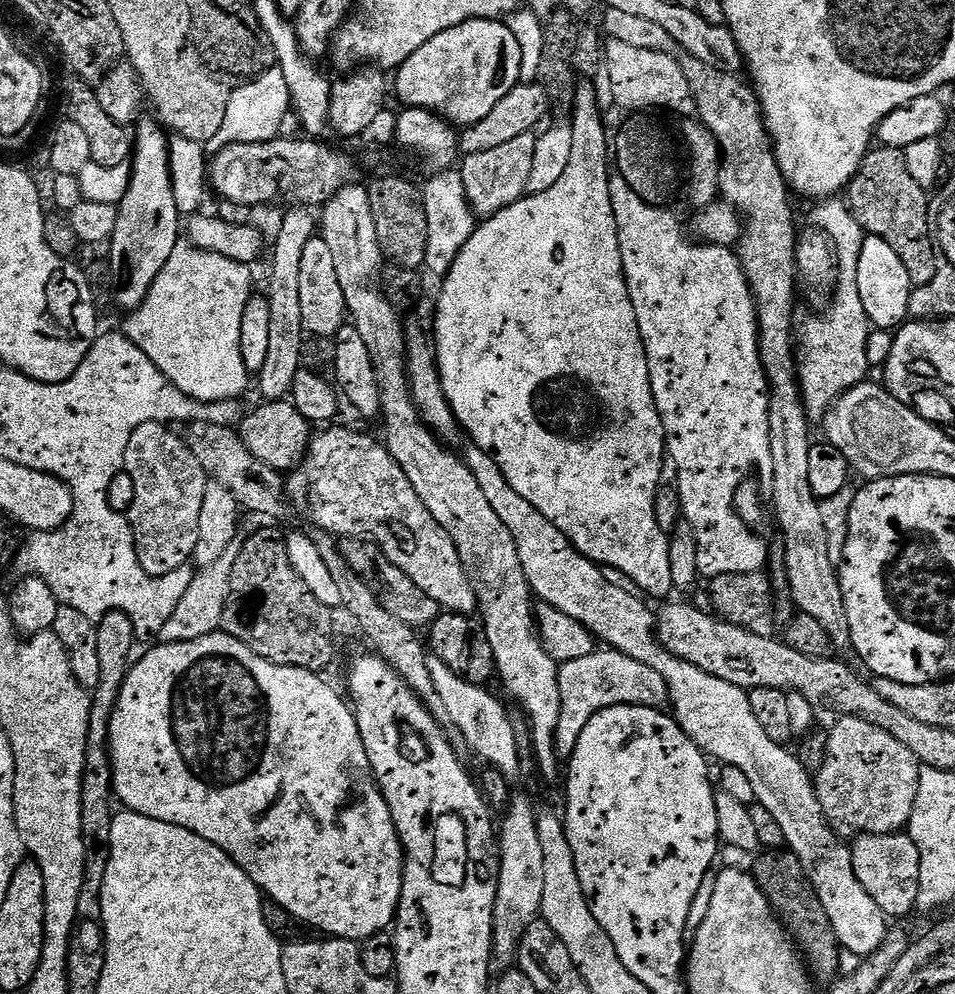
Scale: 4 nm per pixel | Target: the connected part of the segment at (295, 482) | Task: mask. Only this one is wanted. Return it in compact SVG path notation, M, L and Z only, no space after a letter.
M328 426L311 437L308 442L308 451L303 460L291 469L290 475L286 480L286 496L292 504L309 520L313 525L313 529L321 532L328 532L331 536L343 538L345 536L362 536L374 541L379 548L384 551L386 558L394 566L398 566L398 570L402 570L414 582L414 586L418 586L426 594L430 594L430 598L434 598L434 602L440 604L441 609L445 612L459 612L461 614L472 614L477 611L476 591L472 589L472 583L468 577L468 572L464 568L462 558L458 554L458 550L454 546L454 542L450 538L450 534L446 534L446 530L442 530L442 526L438 526L438 522L434 522L434 514L430 514L430 510L426 510L426 502L422 502L422 498L418 498L418 490L414 490L414 486L410 486L410 478L406 478L406 474L402 470L402 466L398 466L398 462L394 462L394 458L387 450L387 447L379 439L376 440L372 436L367 436L364 432L355 432L352 428L332 428L336 426Z

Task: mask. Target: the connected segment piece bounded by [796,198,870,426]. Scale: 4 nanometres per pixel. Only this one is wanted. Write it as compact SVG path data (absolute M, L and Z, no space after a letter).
M828 198L816 212L816 220L825 236L832 242L832 247L836 254L836 271L834 273L834 291L831 293L832 305L828 312L821 316L808 316L804 320L804 325L798 328L798 344L804 347L804 356L797 359L796 374L800 382L800 397L804 403L804 409L808 415L808 423L812 426L823 425L826 414L836 400L842 394L846 394L854 386L865 383L869 379L870 369L866 362L866 342L870 325L866 306L862 306L862 294L858 294L858 258L862 254L864 237L866 235L864 227L852 216L852 209L840 198Z

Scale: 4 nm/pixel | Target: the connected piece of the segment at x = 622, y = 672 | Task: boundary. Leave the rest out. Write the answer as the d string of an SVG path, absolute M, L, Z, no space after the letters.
M598 650L586 658L574 658L574 662L559 665L559 670L556 754L560 758L572 757L586 722L590 722L594 714L627 704L663 709L669 703L666 678L662 678L658 670L650 670L650 666L615 650Z

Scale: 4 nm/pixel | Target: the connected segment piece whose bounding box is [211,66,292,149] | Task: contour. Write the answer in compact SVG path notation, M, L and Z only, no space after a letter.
M279 66L268 69L261 76L248 81L230 98L230 106L226 106L226 118L222 118L222 130L214 134L211 143L217 149L231 144L249 144L250 142L266 142L277 139L281 135L280 127L284 119L290 116L292 95L286 86L286 78Z

